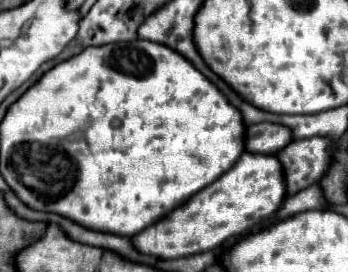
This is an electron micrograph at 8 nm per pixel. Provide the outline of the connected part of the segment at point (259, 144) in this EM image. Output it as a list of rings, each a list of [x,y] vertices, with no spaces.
[[[259,123],[247,127],[247,151],[249,153],[279,153],[293,141],[289,127],[279,123]]]

